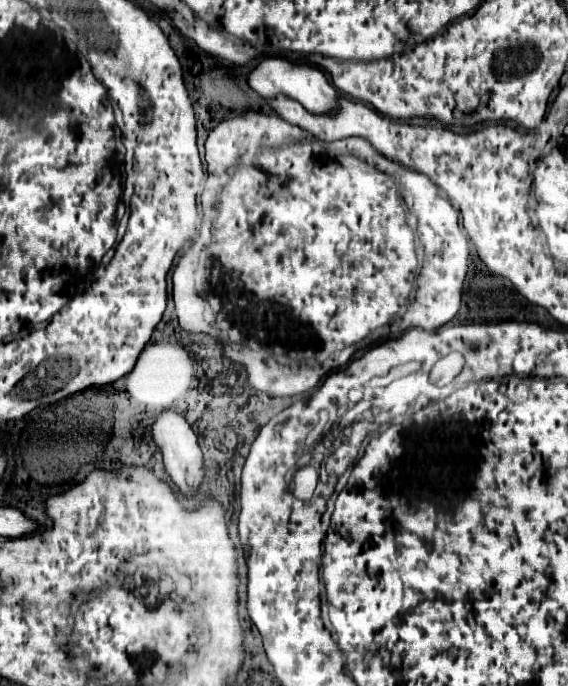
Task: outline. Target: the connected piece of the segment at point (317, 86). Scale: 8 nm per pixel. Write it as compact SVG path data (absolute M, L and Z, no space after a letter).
M268 57L262 59L260 65L248 75L248 83L250 87L260 93L264 99L272 101L280 95L298 101L306 111L314 113L314 115L332 115L334 111L338 111L340 107L340 93L336 91L336 87L332 87L326 79L326 75L310 65L302 65L302 63L292 63L280 57Z

